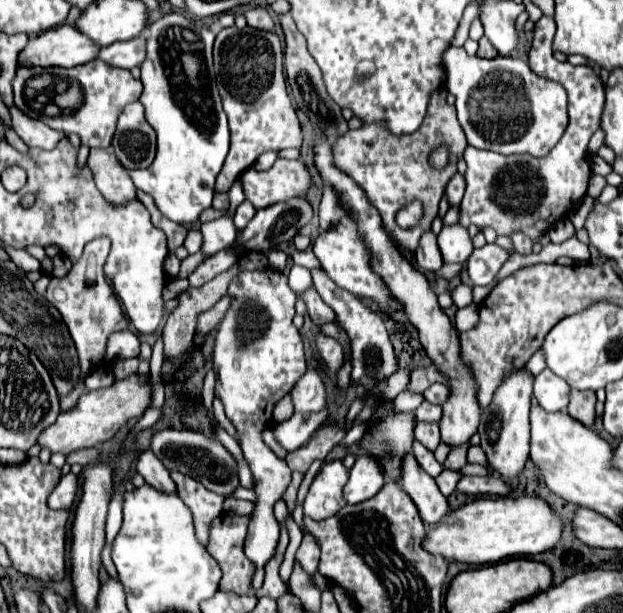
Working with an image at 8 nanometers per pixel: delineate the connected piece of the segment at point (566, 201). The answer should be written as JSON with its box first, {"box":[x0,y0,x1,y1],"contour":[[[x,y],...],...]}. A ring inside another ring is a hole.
{"box":[459,17,605,241],"contour":[[[541,17],[535,23],[533,33],[535,37],[533,47],[529,51],[529,67],[537,75],[557,81],[565,87],[569,95],[569,127],[561,141],[553,147],[553,151],[541,159],[531,155],[505,157],[493,151],[473,149],[471,145],[467,145],[467,191],[461,201],[459,223],[463,227],[469,227],[473,223],[479,229],[493,227],[497,235],[511,235],[515,231],[521,231],[533,241],[537,241],[539,235],[549,231],[549,227],[555,221],[573,211],[587,193],[587,183],[591,177],[587,143],[601,125],[601,113],[605,107],[605,87],[601,77],[593,71],[593,67],[575,67],[571,63],[559,63],[557,59],[553,59],[553,17]]]}

